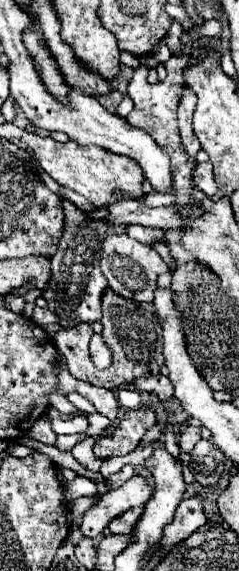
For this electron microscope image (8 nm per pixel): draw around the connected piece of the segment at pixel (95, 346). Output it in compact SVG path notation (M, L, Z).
M94 333L89 345L90 357L92 357L92 363L96 363L96 367L108 367L110 361L112 361L112 349L102 341L102 335Z

